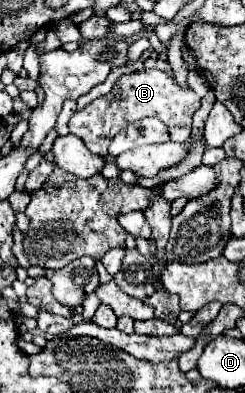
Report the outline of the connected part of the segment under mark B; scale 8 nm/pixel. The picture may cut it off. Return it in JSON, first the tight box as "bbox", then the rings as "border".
{"bbox":[69,67,201,157],"border":[[[143,67],[133,73],[121,75],[115,81],[111,93],[91,101],[85,109],[77,111],[69,119],[69,131],[73,135],[77,135],[79,139],[83,139],[83,143],[87,145],[87,149],[91,153],[107,157],[107,147],[109,147],[113,135],[117,135],[117,131],[125,129],[129,123],[133,123],[137,119],[157,117],[159,121],[163,121],[167,125],[171,141],[183,143],[185,139],[189,139],[191,117],[199,105],[201,105],[201,97],[193,89],[179,87],[175,77],[167,75],[161,69],[145,69]]]}

